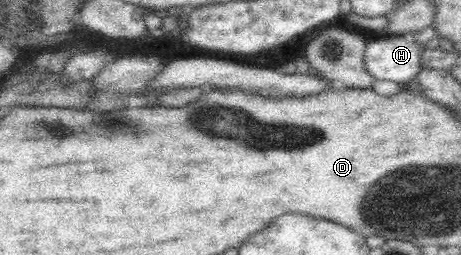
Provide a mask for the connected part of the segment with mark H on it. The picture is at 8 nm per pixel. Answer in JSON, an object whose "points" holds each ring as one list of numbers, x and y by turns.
{"points":[[386,34,367,45,365,60,377,80,390,80,401,86,411,84,425,68,423,53,427,51,412,34]]}

